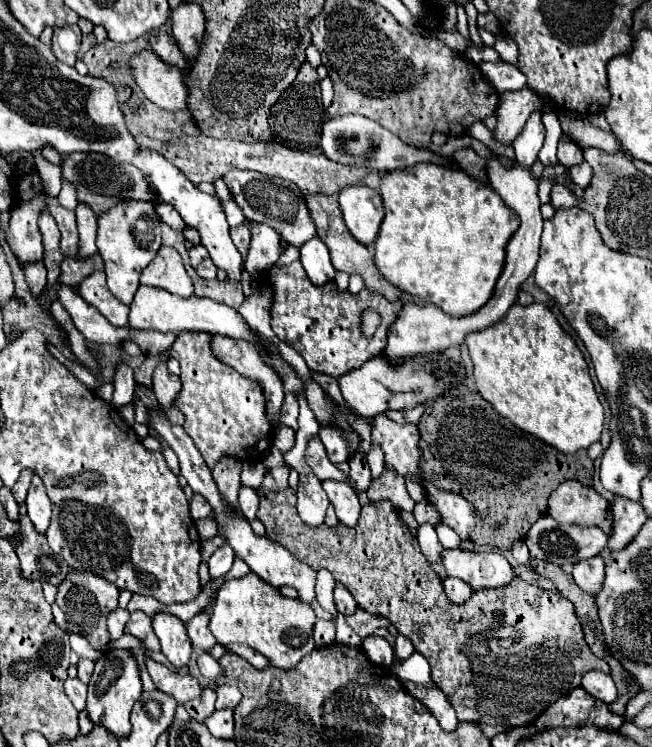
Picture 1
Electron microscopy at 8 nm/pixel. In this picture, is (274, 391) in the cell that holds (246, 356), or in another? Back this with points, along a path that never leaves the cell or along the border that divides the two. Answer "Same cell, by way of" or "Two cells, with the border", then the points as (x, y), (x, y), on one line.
Same cell, by way of (263, 373)

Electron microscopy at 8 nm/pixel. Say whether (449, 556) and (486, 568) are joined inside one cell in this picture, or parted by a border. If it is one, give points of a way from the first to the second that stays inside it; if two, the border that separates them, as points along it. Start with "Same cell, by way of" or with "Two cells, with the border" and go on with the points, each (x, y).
Same cell, by way of (484, 561)

